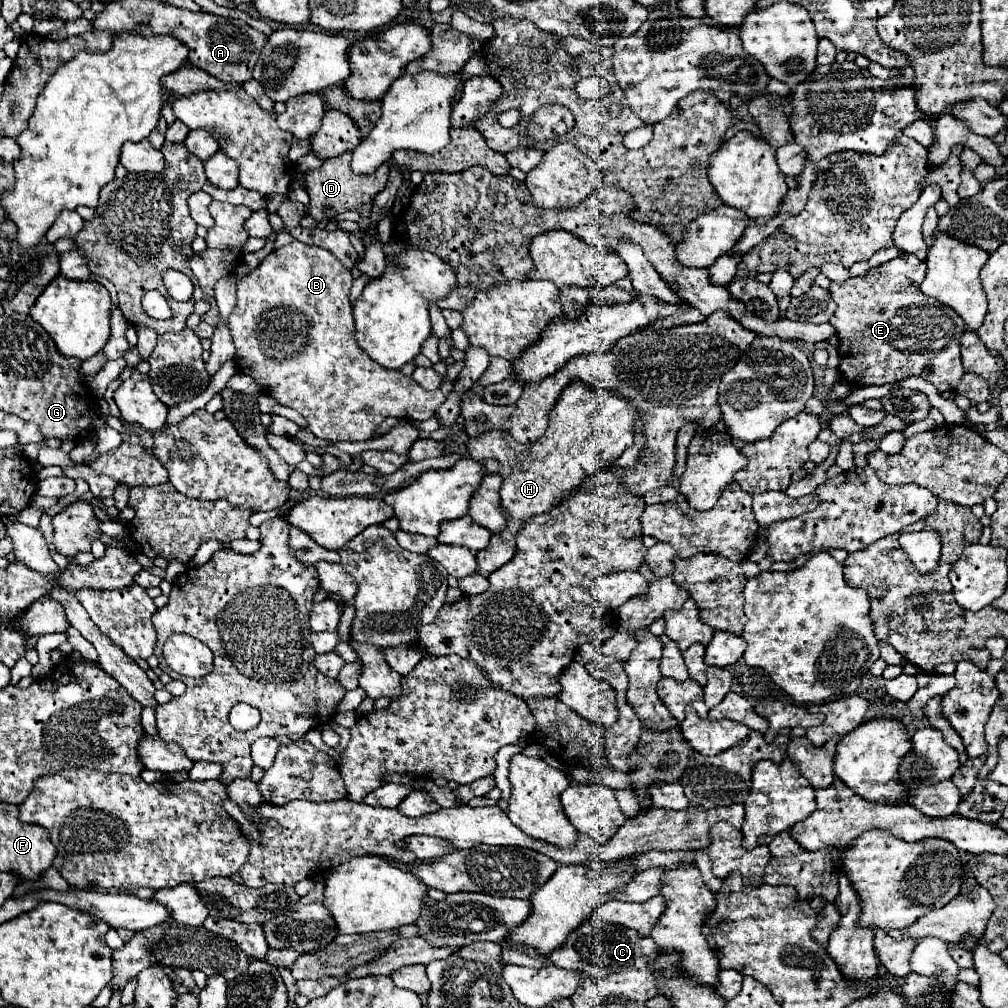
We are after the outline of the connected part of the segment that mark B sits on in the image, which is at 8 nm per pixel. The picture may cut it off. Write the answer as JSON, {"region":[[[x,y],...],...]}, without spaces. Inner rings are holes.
{"region":[[[293,240],[267,254],[253,272],[237,282],[237,306],[229,316],[229,328],[237,348],[235,362],[239,372],[251,376],[263,394],[303,414],[317,438],[367,442],[377,438],[381,422],[389,416],[419,422],[431,418],[445,402],[445,396],[441,390],[423,390],[411,376],[403,376],[399,370],[379,366],[359,348],[353,334],[355,322],[349,304],[351,284],[351,270],[337,262],[329,250]]]}

